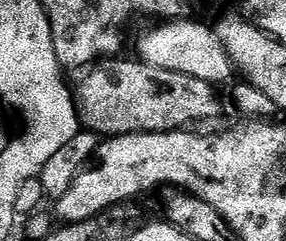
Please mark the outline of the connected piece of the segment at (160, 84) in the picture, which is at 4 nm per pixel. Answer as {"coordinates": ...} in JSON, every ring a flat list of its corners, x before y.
{"coordinates":[[106,58,98,60,88,70,80,73,81,81,72,89,73,99,77,102,77,116,82,125,98,137,126,136,136,132,179,132,201,126,204,120,213,120,221,112,218,89,195,78,191,74,179,74,175,70,163,70,140,59]]}

